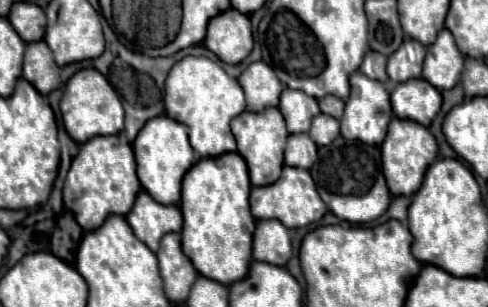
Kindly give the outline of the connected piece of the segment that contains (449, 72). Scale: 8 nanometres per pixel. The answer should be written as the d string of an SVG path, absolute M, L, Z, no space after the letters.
M443 28L437 40L427 48L423 78L429 84L437 86L437 90L449 90L459 82L463 62L465 60L455 46L453 34L449 34L449 30Z

